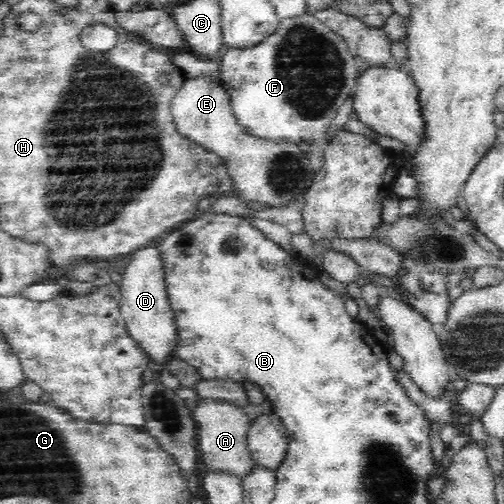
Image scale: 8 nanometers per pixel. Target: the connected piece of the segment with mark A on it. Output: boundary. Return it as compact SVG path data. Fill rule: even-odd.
M200 398L192 415L197 429L196 443L198 450L202 450L204 465L211 472L230 473L230 476L238 476L241 480L248 478L256 464L247 447L247 432L251 420L246 417L242 407L228 401Z

